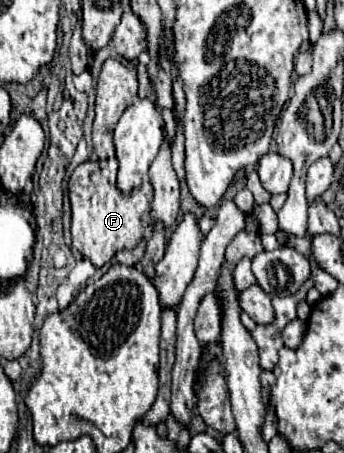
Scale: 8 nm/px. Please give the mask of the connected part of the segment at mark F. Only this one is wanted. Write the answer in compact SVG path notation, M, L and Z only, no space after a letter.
M114 157L81 163L70 177L72 245L96 267L108 263L122 249L134 249L150 225L150 201L154 191L150 181L144 181L142 187L126 195L116 187L117 172L118 161Z

